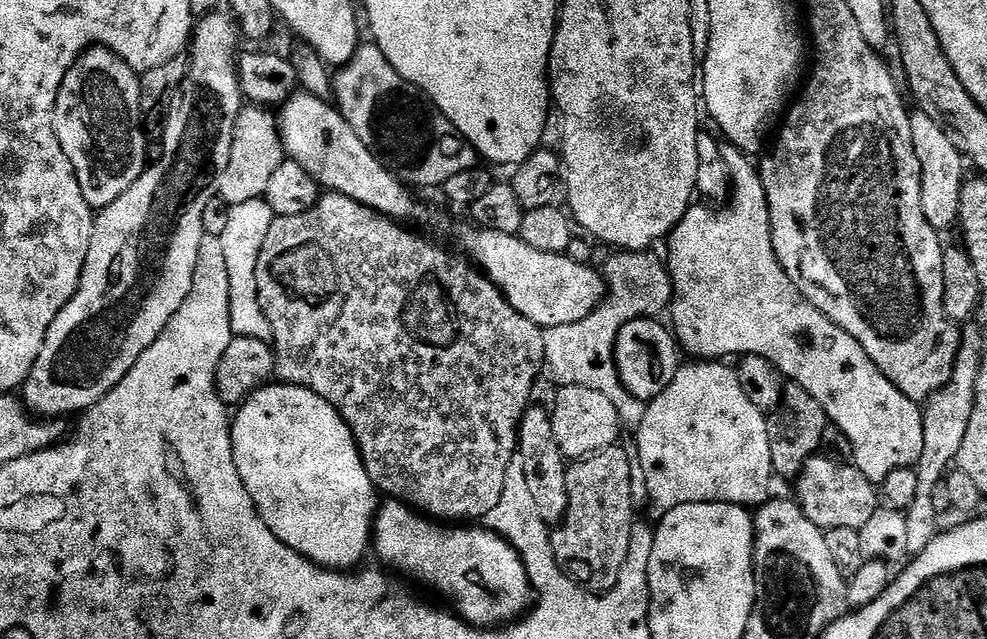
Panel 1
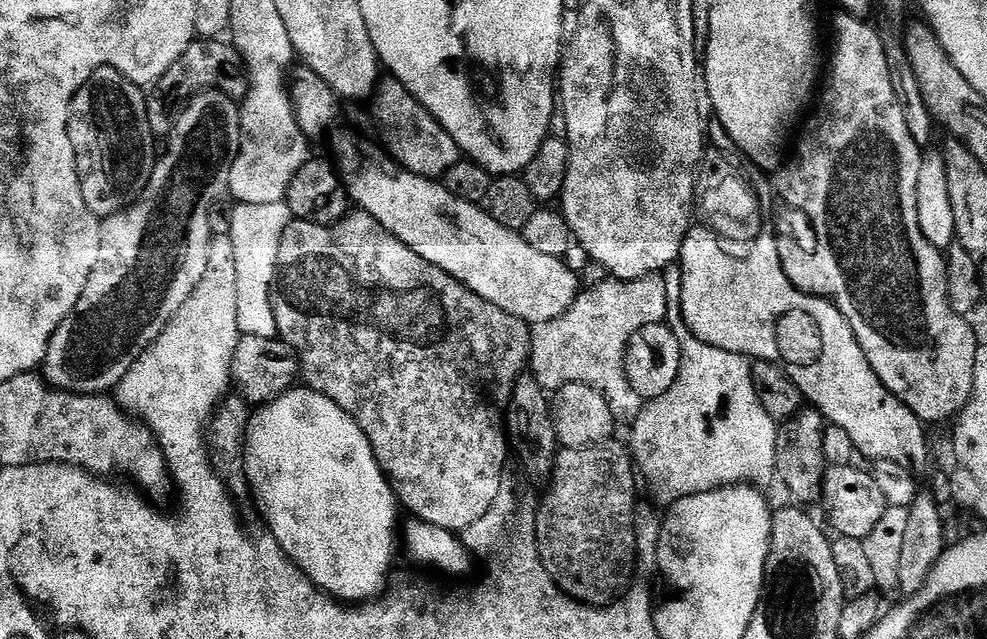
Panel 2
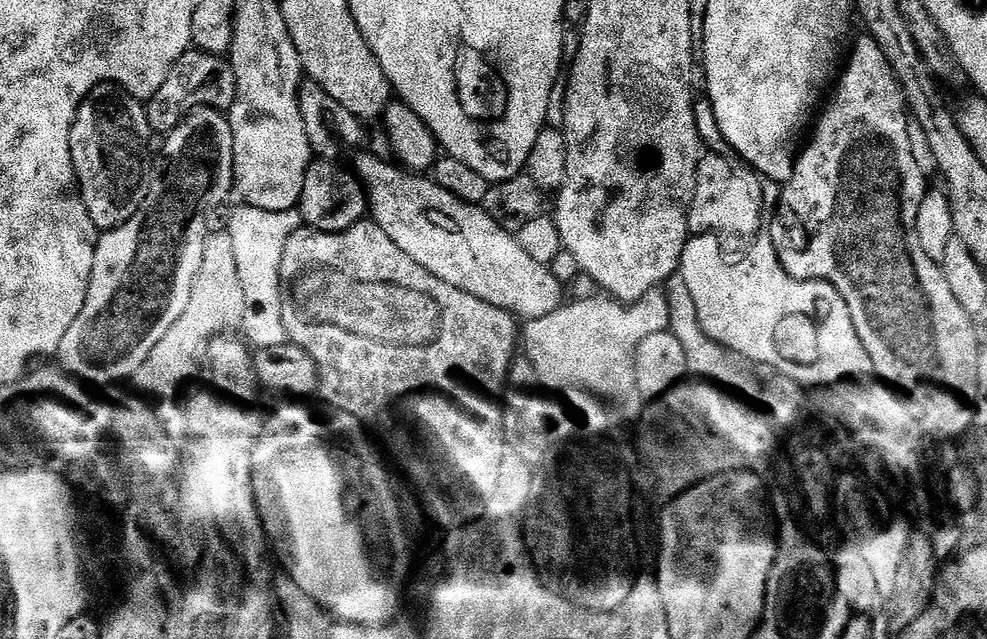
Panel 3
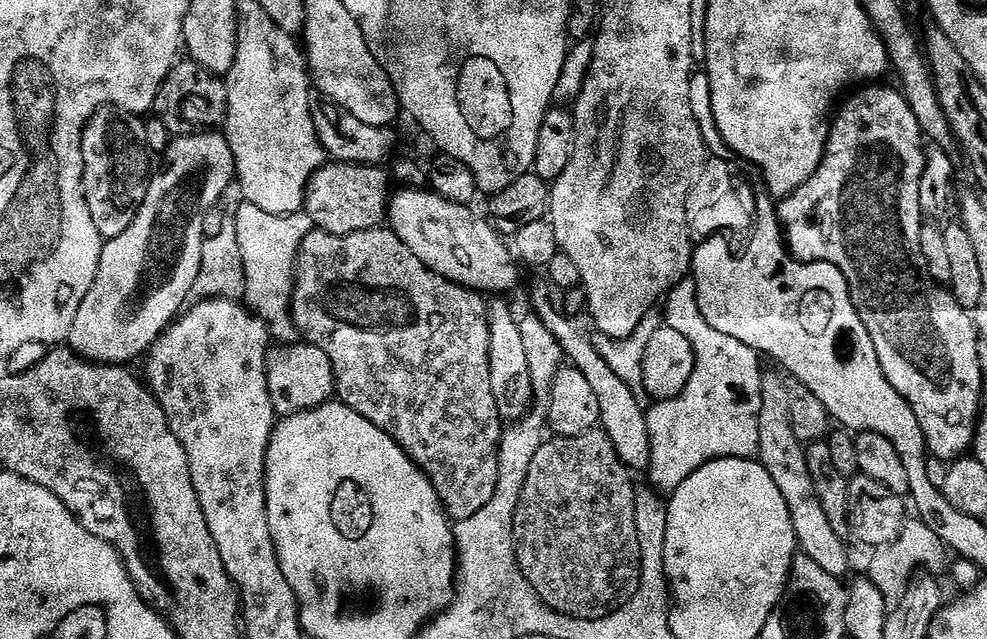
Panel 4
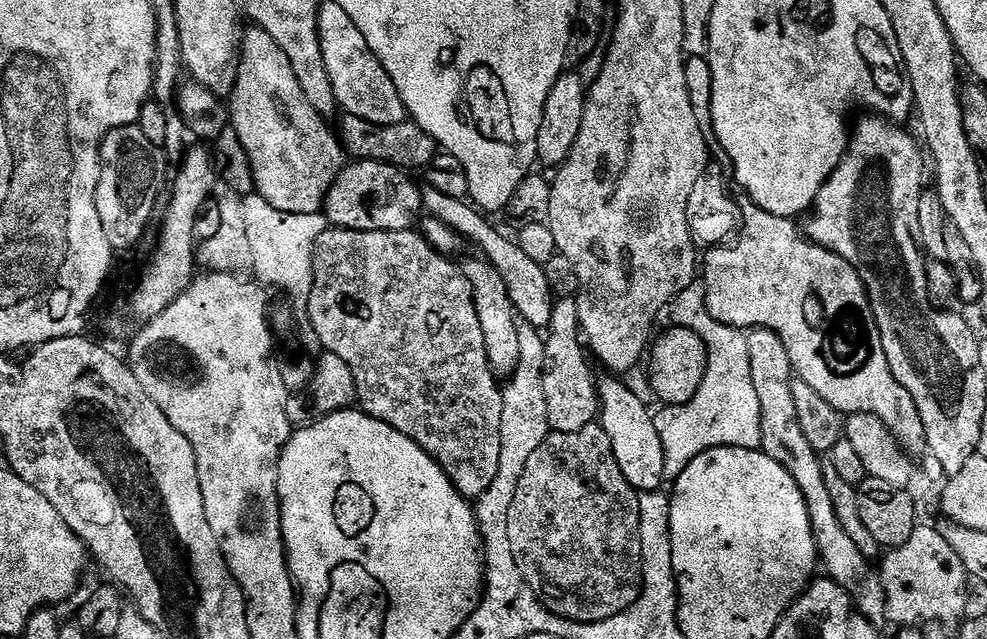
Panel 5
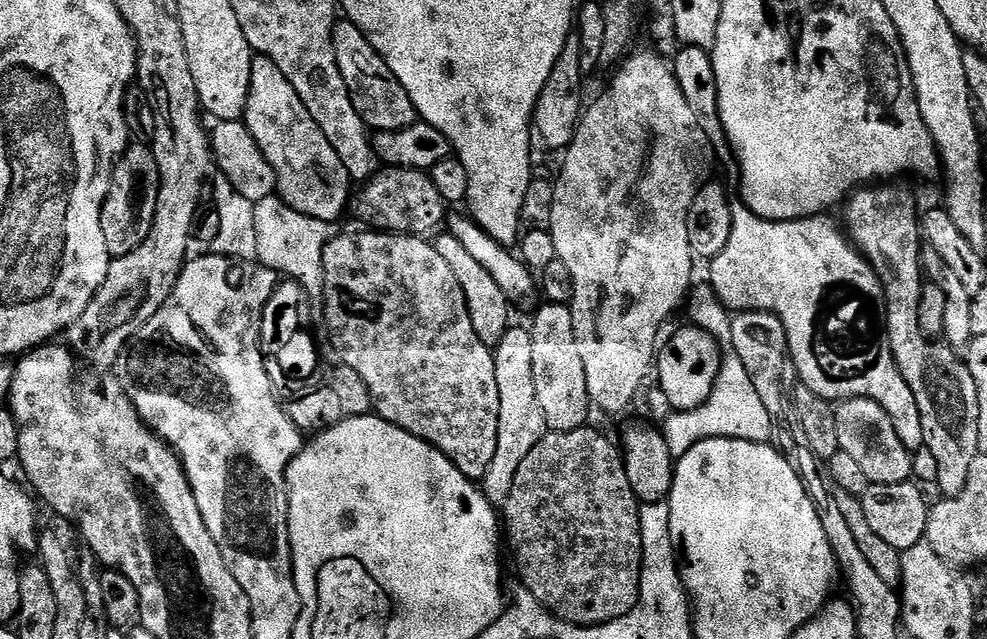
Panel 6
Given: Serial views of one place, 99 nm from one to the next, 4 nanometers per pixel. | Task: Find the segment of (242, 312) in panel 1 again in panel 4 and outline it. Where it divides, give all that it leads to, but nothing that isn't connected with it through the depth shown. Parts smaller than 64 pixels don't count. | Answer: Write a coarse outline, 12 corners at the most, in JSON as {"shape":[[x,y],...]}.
{"shape":[[303,210],[234,214],[243,299],[281,345],[292,317],[296,255],[314,230]]}

